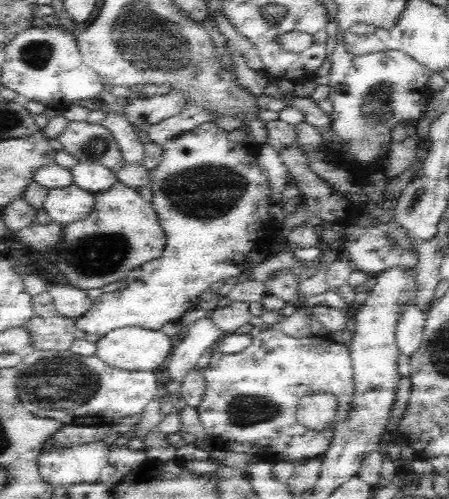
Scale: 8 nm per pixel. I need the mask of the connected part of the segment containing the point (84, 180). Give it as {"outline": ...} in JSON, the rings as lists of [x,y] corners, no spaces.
{"outline":[[[80,162],[72,172],[74,184],[94,194],[110,190],[120,182],[117,173],[99,163]]]}

